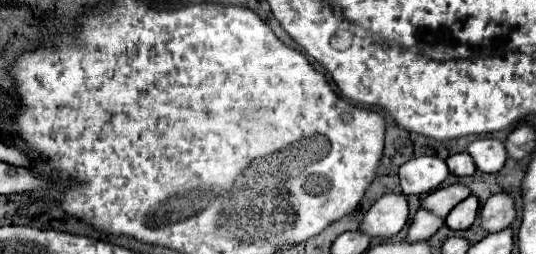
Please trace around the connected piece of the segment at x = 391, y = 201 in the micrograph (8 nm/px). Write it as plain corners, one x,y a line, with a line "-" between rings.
403,194
381,196
365,214
361,222
361,232
371,238
391,238
395,236
409,218
409,202

